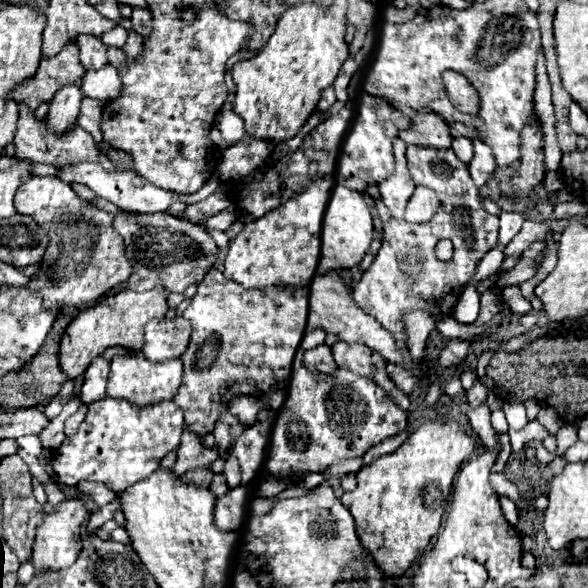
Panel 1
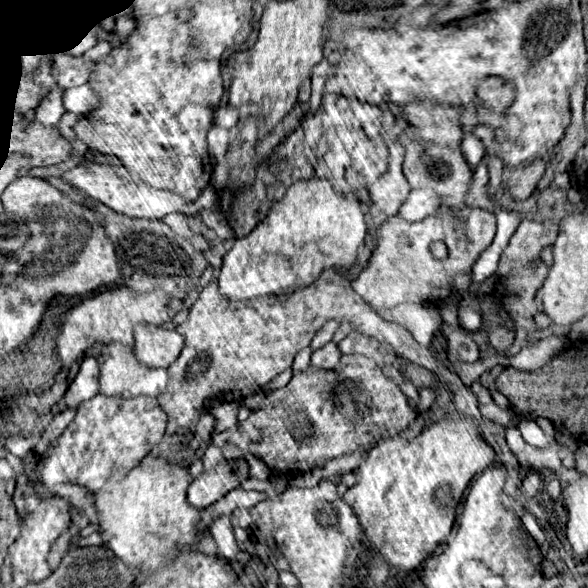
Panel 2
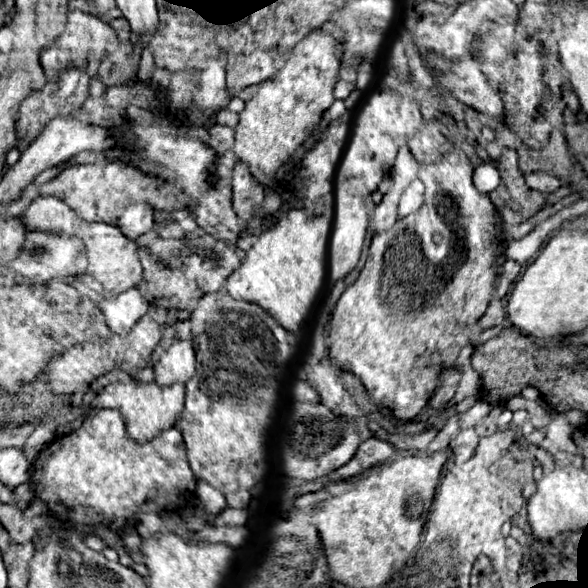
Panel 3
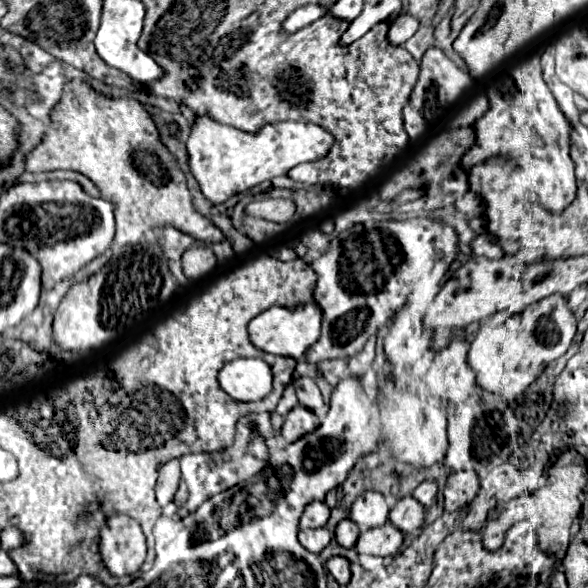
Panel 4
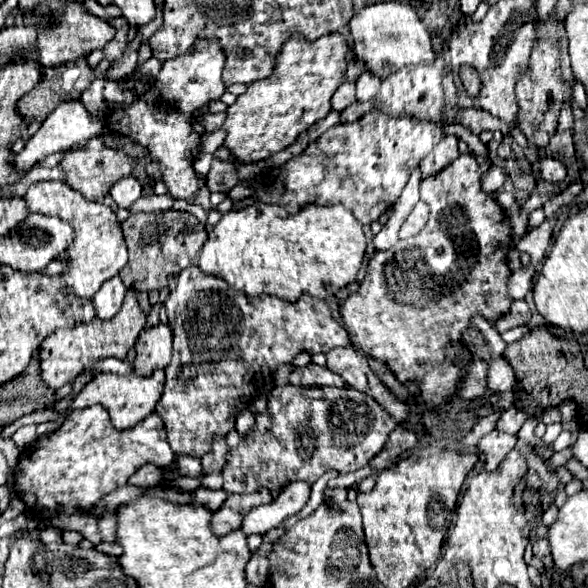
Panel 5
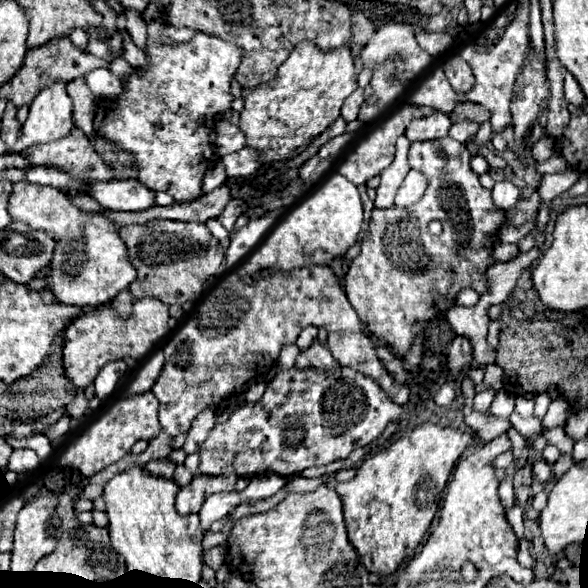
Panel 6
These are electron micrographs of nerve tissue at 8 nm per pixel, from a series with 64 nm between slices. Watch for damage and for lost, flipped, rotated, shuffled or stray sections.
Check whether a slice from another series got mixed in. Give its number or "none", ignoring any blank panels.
4

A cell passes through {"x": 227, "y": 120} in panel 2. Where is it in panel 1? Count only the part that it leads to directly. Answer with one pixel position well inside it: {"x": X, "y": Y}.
{"x": 232, "y": 126}

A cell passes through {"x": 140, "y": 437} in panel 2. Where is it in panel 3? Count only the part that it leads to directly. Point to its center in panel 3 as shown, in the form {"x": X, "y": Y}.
{"x": 94, "y": 477}

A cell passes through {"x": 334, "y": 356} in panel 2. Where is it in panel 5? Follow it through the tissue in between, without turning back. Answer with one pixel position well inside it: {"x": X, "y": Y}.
{"x": 315, "y": 374}

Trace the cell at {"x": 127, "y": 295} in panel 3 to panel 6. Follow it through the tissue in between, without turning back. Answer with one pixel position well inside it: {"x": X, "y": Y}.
{"x": 123, "y": 304}

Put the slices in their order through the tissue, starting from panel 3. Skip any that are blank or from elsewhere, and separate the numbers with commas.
3, 5, 6, 1, 2

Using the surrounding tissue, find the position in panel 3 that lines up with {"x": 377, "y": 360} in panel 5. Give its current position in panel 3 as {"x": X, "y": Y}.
{"x": 355, "y": 376}

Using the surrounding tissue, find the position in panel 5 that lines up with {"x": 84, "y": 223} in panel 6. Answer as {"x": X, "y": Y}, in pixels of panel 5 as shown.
{"x": 88, "y": 214}

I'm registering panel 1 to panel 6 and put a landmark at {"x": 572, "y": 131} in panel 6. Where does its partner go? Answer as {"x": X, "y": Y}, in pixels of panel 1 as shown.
{"x": 581, "y": 162}

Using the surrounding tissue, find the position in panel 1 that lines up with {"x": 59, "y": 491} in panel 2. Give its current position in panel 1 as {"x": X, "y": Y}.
{"x": 78, "y": 485}

